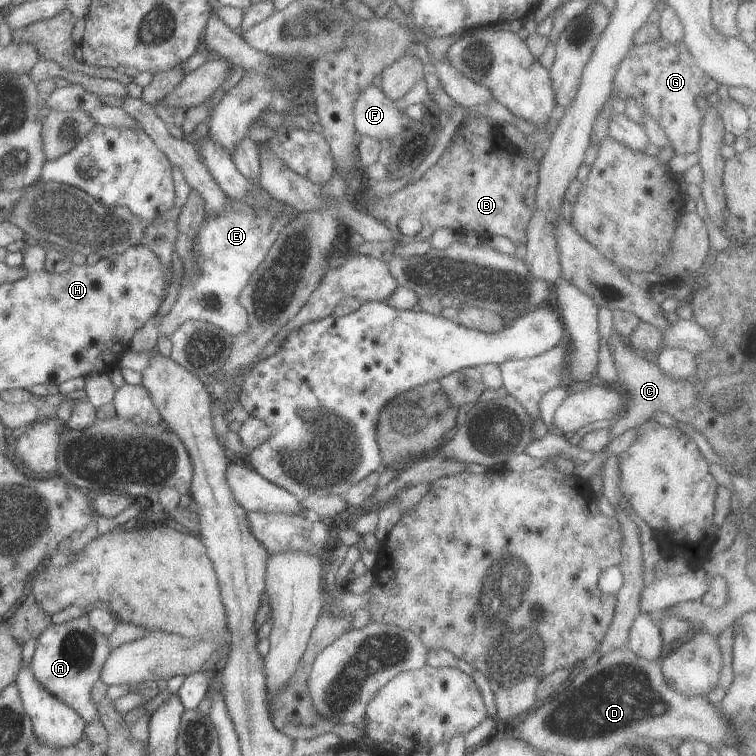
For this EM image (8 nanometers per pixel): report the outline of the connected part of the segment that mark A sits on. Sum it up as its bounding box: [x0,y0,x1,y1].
[28,609,110,723]

